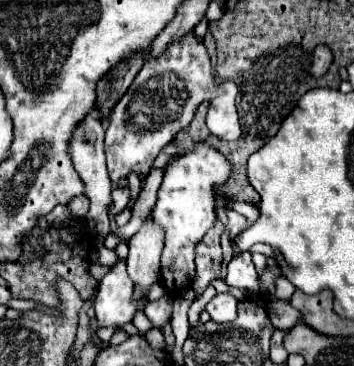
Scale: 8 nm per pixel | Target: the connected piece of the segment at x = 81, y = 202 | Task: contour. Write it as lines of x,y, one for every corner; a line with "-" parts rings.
86,195
74,197
74,199
68,203
68,209
70,209
72,215
86,215
86,213
88,213
88,197
86,197

